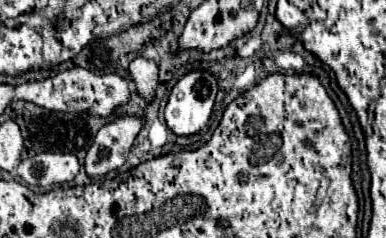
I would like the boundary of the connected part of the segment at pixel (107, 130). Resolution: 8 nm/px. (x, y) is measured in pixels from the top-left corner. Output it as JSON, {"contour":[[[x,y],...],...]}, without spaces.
{"contour":[[[121,116],[115,122],[103,126],[85,158],[87,176],[103,178],[105,174],[121,168],[141,128],[143,120],[135,116]]]}

